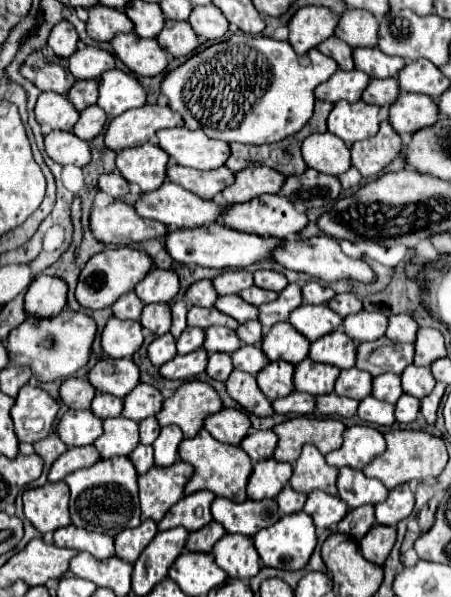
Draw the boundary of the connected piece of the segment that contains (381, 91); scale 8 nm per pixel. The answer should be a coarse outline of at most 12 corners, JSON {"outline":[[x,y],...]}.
{"outline":[[394,77],[372,79],[362,101],[388,107],[400,95]]}

